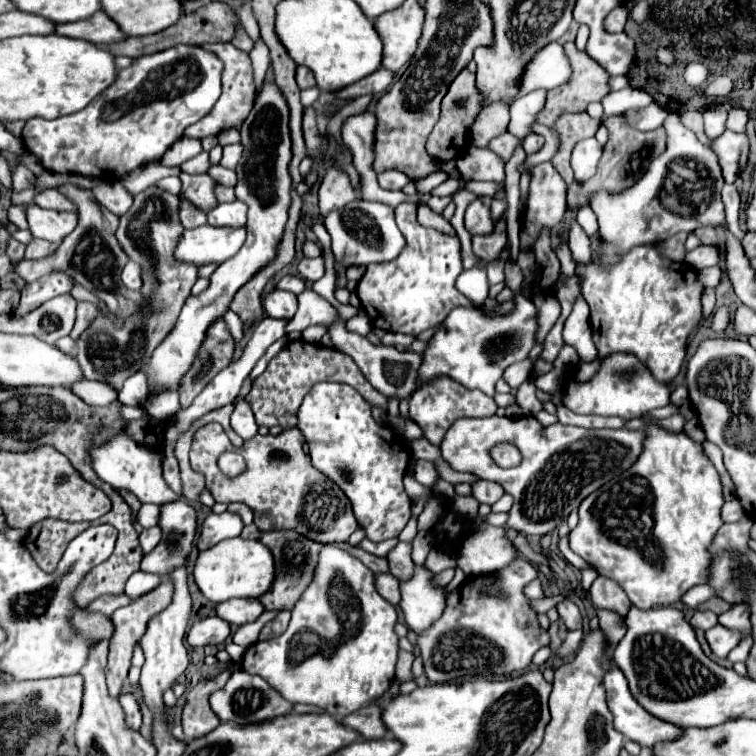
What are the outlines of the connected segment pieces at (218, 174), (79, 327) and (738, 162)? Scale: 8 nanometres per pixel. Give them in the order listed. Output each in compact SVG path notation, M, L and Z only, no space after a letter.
M214 165L214 167L210 167L208 173L222 185L232 185L232 187L236 185L236 173L232 169L224 169L222 165Z
M78 301L78 309L76 309L76 325L70 333L72 339L78 339L78 335L94 321L98 309L94 303L88 303L88 301Z
M724 131L718 139L714 139L710 143L710 147L720 159L726 183L734 183L738 179L740 171L748 163L748 153L750 153L748 135L746 133Z

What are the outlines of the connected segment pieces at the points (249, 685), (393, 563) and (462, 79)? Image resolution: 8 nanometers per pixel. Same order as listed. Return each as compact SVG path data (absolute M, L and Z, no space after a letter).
M236 669L232 673L232 677L228 679L228 683L220 691L214 691L210 695L210 707L222 723L234 721L238 725L260 723L260 721L266 721L266 719L272 719L278 715L286 715L292 711L292 703L282 699L264 679L260 679L256 675L248 675L242 669Z
M398 541L398 545L394 547L394 551L390 551L390 555L386 555L386 561L390 563L390 573L396 577L396 579L408 579L412 575L412 543L406 543L406 541Z
M462 71L458 75L458 81L450 85L446 97L442 99L442 115L438 119L438 123L434 125L430 137L428 137L428 143L426 143L426 151L440 159L440 161L450 161L450 159L458 159L466 147L468 147L468 129L470 125L474 123L476 115L478 115L478 109L480 109L480 93L474 85L474 75L470 71Z

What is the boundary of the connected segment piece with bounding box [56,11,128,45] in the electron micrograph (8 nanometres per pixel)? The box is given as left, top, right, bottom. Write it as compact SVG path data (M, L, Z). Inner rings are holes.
M98 11L90 19L76 21L76 23L62 23L56 27L58 35L64 37L74 37L74 39L84 39L96 45L110 45L128 39L122 29L118 29L118 23L110 19L106 13Z

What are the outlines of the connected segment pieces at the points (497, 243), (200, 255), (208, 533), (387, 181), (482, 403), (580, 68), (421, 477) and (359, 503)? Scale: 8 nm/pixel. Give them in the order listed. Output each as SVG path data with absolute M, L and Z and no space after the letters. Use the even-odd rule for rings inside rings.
M506 213L496 221L496 227L490 235L473 236L472 249L476 257L492 261L506 245Z
M202 225L196 229L184 231L178 247L176 259L184 263L222 263L234 257L242 243L246 241L246 227L210 227Z
M224 511L220 515L210 513L202 523L196 545L200 551L206 551L224 539L238 537L242 533L242 529L244 529L244 523L242 523L242 519L238 519L238 515L234 515L230 511Z
M390 169L390 171L382 171L382 173L378 175L378 183L380 183L380 187L384 187L384 189L400 191L404 185L412 183L412 179L410 179L406 173L398 171L398 169Z
M440 377L434 379L430 385L418 389L412 397L410 397L410 417L422 427L424 437L432 443L432 445L440 445L444 433L448 431L448 427L462 417L490 417L496 413L496 403L492 397L484 395L482 391L470 391L466 387L462 387L460 383Z
M566 43L564 45L566 49L566 55L570 57L570 63L572 63L572 79L568 85L562 85L562 87L556 87L552 91L548 91L548 99L546 99L546 107L540 111L538 115L538 123L542 125L548 125L552 127L554 121L560 117L560 115L566 115L566 113L578 113L578 111L586 111L588 103L592 101L602 101L612 89L608 85L608 71L602 71L602 67L598 67L598 63L594 63L594 59L590 59L590 55L586 55L586 51L580 51L576 47L576 43Z
M416 459L414 463L414 477L422 483L422 485L428 485L432 489L432 483L436 481L438 473L434 469L434 465L430 461L424 461L424 459ZM416 467L418 467L418 475L416 475Z
M328 381L316 383L308 391L308 395L304 397L298 409L296 427L300 429L300 433L308 443L310 459L314 467L322 471L322 475L326 475L330 481L334 481L350 499L356 521L360 523L360 527L364 527L366 537L372 541L396 539L406 527L410 519L410 507L412 507L412 501L406 495L402 485L402 477L410 465L410 451L408 451L408 443L400 437L400 433L396 433L390 425L380 425L372 417L372 405L366 403L366 399L358 395L354 387L346 383L328 383Z

